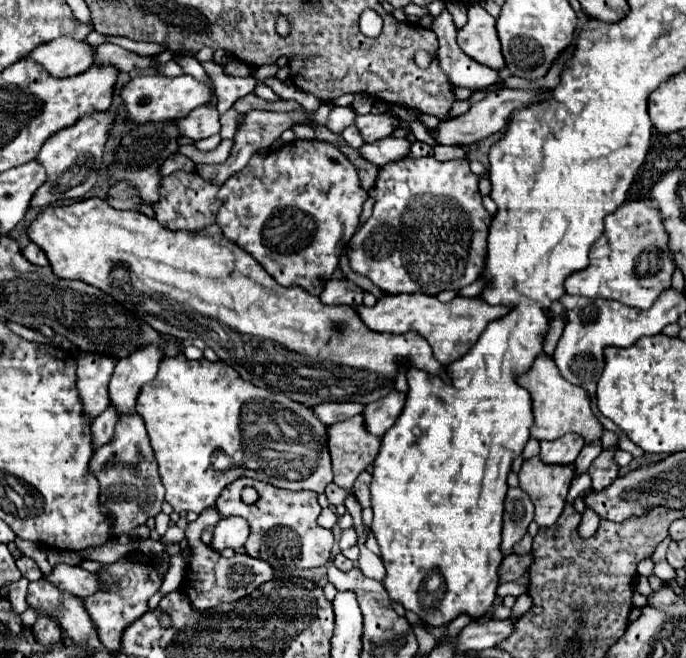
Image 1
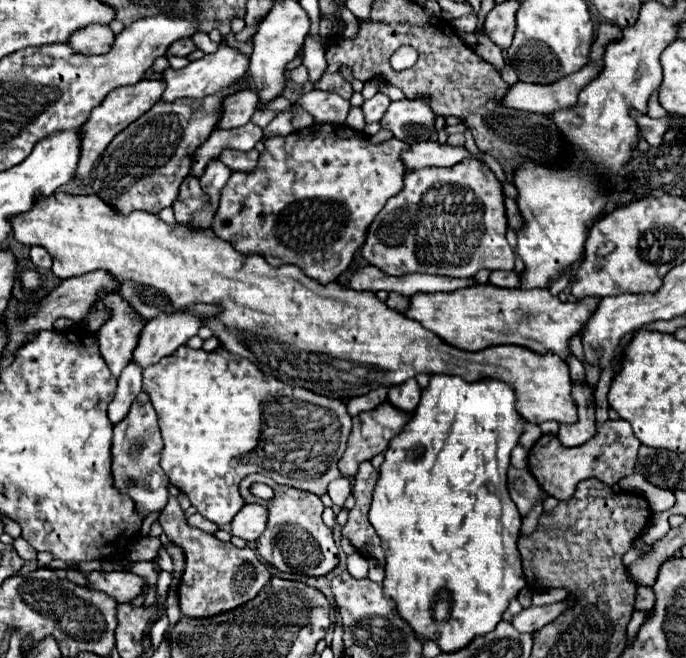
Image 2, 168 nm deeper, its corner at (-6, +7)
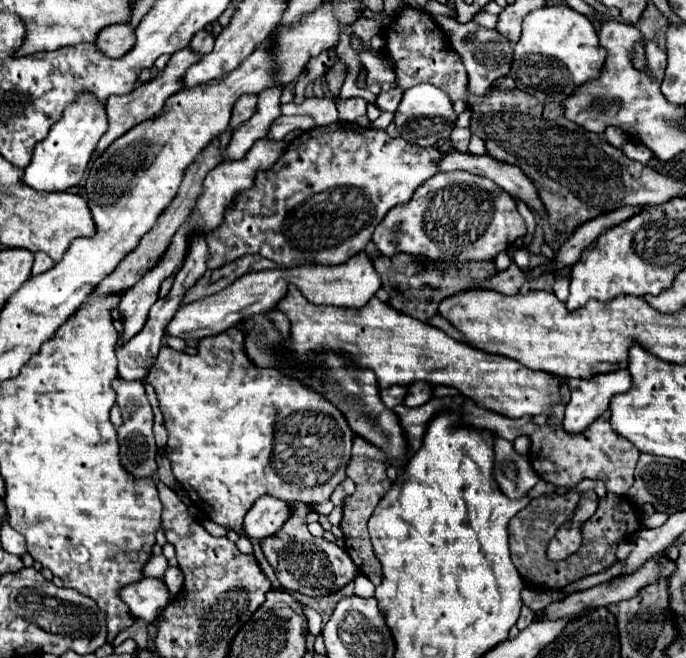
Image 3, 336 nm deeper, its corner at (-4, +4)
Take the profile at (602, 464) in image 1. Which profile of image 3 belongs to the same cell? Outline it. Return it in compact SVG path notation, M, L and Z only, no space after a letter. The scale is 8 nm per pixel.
M609 411L601 415L587 431L581 435L567 435L561 427L543 425L529 435L531 449L529 461L535 473L557 487L573 489L581 479L599 479L607 483L607 489L617 495L625 495L633 485L633 469L639 459L639 449L619 433L611 431Z

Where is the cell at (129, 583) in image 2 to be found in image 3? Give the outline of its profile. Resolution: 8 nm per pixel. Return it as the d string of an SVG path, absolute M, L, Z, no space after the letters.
M141 579L127 587L121 587L121 599L131 609L131 615L141 617L145 621L153 621L157 611L171 601L171 595L161 579Z

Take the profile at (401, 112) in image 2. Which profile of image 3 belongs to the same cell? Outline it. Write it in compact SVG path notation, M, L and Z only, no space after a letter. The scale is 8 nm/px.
M415 85L403 93L403 99L395 111L393 123L401 131L401 137L419 147L435 147L439 139L447 139L455 127L457 115L453 113L451 99L433 85Z

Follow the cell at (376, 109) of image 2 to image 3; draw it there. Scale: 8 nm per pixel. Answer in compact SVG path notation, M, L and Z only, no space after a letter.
M393 87L389 93L379 93L377 95L377 101L375 101L375 105L379 107L379 111L389 111L389 113L393 113L395 109L397 109L397 103L401 101L401 95L403 95L403 91L399 89L399 87Z

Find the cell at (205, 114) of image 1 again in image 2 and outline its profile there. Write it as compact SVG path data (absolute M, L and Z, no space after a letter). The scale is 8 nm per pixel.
M241 90L223 102L223 116L219 128L237 128L251 120L257 110L257 94L253 90Z

